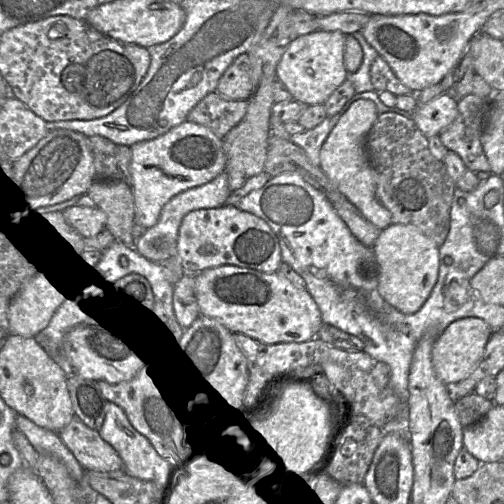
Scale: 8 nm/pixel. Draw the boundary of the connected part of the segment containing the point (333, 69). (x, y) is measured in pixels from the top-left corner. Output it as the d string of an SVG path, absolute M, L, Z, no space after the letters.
M316 30L289 43L277 65L276 76L287 86L294 100L305 105L323 105L348 78L344 65L345 37L341 31Z

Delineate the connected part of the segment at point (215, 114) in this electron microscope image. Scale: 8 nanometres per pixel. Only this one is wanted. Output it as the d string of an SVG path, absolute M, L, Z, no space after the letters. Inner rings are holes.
M212 92L188 113L187 121L209 128L224 140L230 130L245 117L249 103L248 100L229 100Z

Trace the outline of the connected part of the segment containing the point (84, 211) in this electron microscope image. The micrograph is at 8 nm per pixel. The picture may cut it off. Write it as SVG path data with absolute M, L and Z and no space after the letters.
M72 206L63 212L74 232L81 239L93 237L107 228L107 216L96 206L91 208Z

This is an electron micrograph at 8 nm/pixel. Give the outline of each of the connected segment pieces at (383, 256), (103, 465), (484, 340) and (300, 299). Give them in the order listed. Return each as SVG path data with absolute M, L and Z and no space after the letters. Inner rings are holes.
M391 224L380 232L372 248L380 268L378 291L382 298L403 314L418 312L438 279L440 259L436 243L412 224Z
M74 416L59 435L86 470L106 472L123 468L122 459L113 446L78 417Z
M465 317L452 322L432 349L432 364L438 378L447 386L453 386L468 377L481 361L492 334L491 327L480 318Z
M221 265L195 276L200 315L215 319L232 333L244 334L264 344L301 343L318 336L323 321L317 303L306 288L296 286L278 271L265 273L234 265Z

